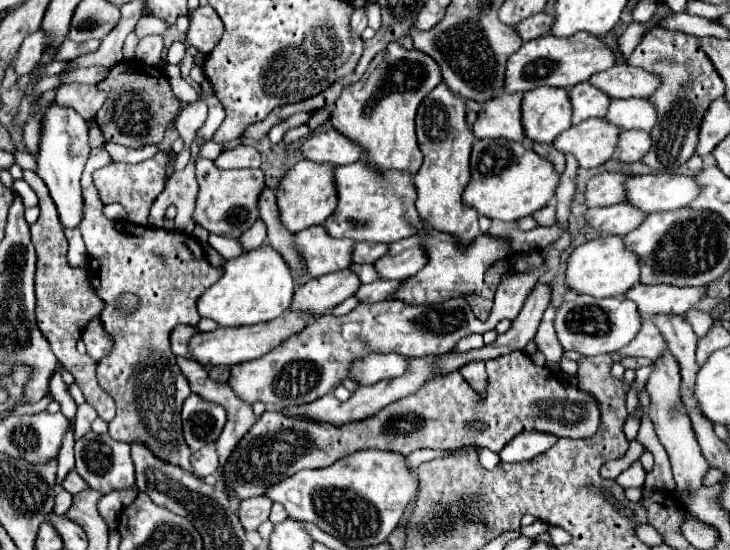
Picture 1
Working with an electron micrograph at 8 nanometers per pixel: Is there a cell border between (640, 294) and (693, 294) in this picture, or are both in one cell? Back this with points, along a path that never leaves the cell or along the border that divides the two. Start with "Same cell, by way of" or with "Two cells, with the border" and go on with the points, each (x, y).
Same cell, by way of (643, 298)

